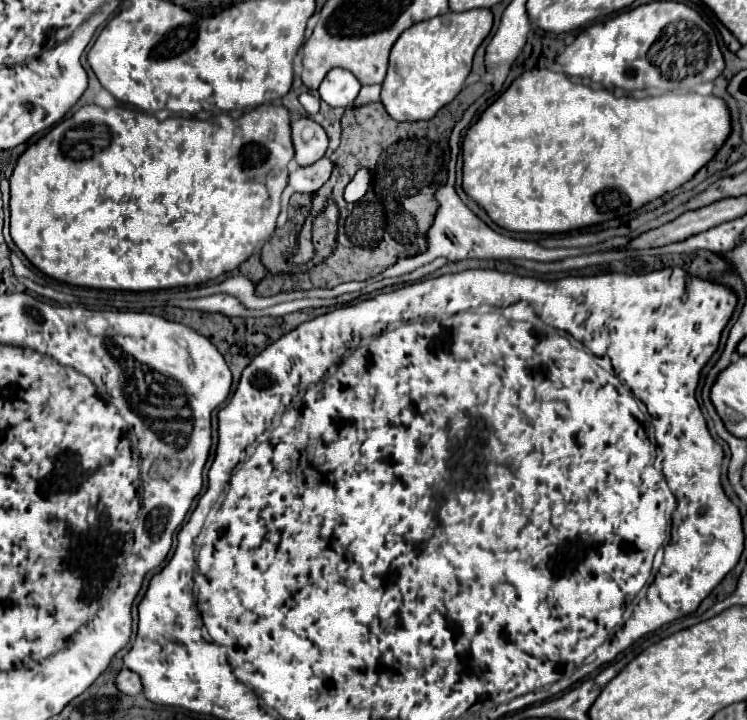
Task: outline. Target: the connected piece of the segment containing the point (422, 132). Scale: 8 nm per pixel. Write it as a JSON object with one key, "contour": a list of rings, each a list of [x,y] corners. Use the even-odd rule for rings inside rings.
{"contour":[[[476,82],[470,86],[464,86],[458,96],[446,104],[432,120],[424,122],[396,122],[390,118],[382,102],[364,104],[364,106],[350,106],[346,108],[342,116],[342,144],[334,154],[334,164],[340,168],[342,178],[336,182],[336,186],[330,186],[328,192],[324,192],[324,186],[314,194],[312,198],[312,210],[306,218],[300,236],[298,236],[298,252],[296,256],[314,256],[314,248],[308,244],[310,228],[314,216],[322,210],[322,204],[326,204],[326,198],[334,198],[340,204],[340,230],[338,230],[338,246],[334,252],[310,270],[310,274],[278,274],[278,276],[266,276],[256,284],[258,296],[280,294],[290,290],[310,290],[314,286],[318,288],[334,288],[342,282],[352,280],[368,280],[380,272],[384,272],[388,266],[392,266],[398,258],[416,256],[426,250],[426,232],[434,220],[436,212],[436,200],[434,192],[438,186],[446,184],[448,178],[448,136],[454,128],[454,124],[462,118],[464,110],[488,88],[484,82]],[[368,168],[372,174],[372,188],[368,188],[366,196],[354,204],[348,204],[342,194],[350,178],[360,170]]]}

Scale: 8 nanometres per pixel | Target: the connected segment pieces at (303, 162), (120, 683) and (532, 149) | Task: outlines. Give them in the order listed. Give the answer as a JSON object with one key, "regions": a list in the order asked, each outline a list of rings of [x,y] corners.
{"regions":[[[[308,116],[292,120],[290,126],[292,126],[292,144],[296,152],[294,160],[300,166],[310,166],[318,162],[328,148],[328,136],[324,128]]],[[[122,668],[116,676],[116,686],[120,692],[124,694],[130,694],[130,696],[136,696],[142,692],[142,684],[140,684],[140,676],[134,674],[132,670],[128,668]]],[[[528,70],[522,76],[518,76],[508,90],[492,102],[476,124],[470,126],[462,140],[462,158],[464,158],[464,192],[474,198],[490,216],[494,224],[500,228],[506,228],[510,232],[540,232],[540,234],[558,234],[558,232],[570,232],[576,228],[584,228],[590,224],[598,224],[604,220],[610,220],[620,214],[628,214],[646,202],[678,188],[680,184],[688,182],[724,144],[726,136],[730,134],[730,114],[724,104],[724,100],[716,96],[700,96],[696,92],[690,94],[660,94],[650,96],[650,88],[644,90],[632,90],[630,95],[616,97],[613,90],[595,89],[582,84],[572,84],[564,74],[556,74],[550,70]]]]}

